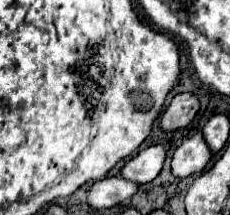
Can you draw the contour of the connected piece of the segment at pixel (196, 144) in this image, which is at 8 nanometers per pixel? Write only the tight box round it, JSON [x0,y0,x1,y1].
[172,132,212,178]

